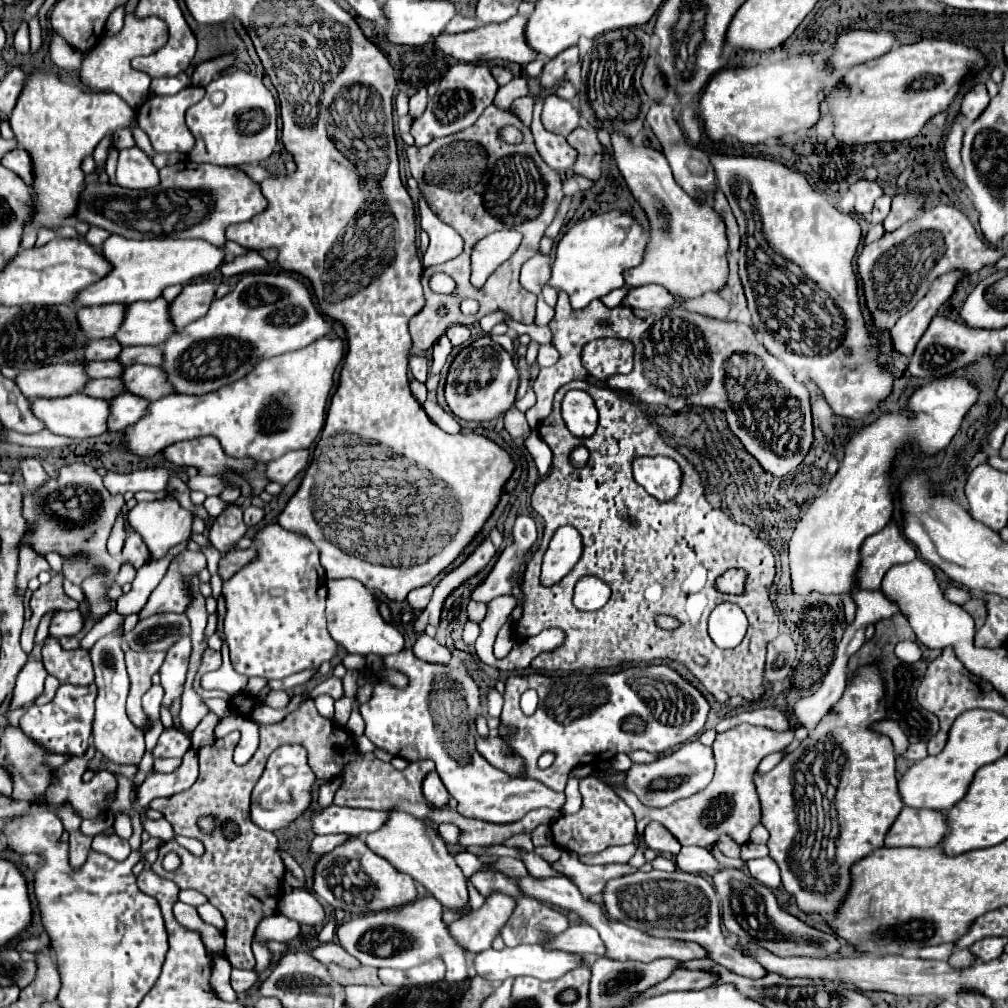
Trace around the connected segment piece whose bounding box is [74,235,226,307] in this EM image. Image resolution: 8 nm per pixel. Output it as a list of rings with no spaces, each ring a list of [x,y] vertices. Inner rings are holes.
[[[110,235],[100,253],[112,263],[112,271],[76,295],[76,307],[104,303],[134,303],[138,299],[156,299],[168,285],[186,285],[188,281],[212,273],[224,261],[224,247],[216,247],[202,239],[124,239]]]

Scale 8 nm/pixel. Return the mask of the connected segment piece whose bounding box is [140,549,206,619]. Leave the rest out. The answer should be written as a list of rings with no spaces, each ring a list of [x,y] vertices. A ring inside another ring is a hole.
[[[184,549],[182,553],[178,553],[170,561],[170,567],[164,579],[158,583],[148,603],[140,611],[140,619],[156,613],[164,613],[164,611],[186,613],[188,599],[192,599],[188,591],[188,579],[192,579],[192,575],[200,573],[204,567],[206,567],[206,557],[202,551]]]

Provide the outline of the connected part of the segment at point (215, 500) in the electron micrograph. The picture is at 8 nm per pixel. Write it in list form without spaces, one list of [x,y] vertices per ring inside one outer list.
[[[206,497],[206,501],[204,501],[204,509],[208,511],[210,517],[218,517],[224,507],[226,507],[226,503],[220,501],[220,497]]]

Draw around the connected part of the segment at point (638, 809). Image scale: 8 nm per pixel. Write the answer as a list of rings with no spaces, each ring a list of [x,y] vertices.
[[[738,725],[738,727],[732,727],[720,733],[712,745],[714,759],[716,759],[716,771],[714,771],[710,785],[686,799],[678,799],[676,803],[661,809],[646,807],[639,802],[634,793],[624,789],[625,773],[604,775],[602,779],[609,785],[619,784],[614,786],[613,790],[632,809],[638,834],[643,834],[643,830],[652,820],[662,823],[682,845],[706,847],[714,843],[720,833],[728,833],[730,837],[734,837],[736,843],[744,845],[748,841],[752,827],[760,821],[760,801],[758,801],[756,785],[752,779],[754,771],[766,755],[774,751],[782,751],[784,747],[792,743],[792,739],[794,739],[792,731],[776,733],[766,727],[754,727],[754,725]]]

